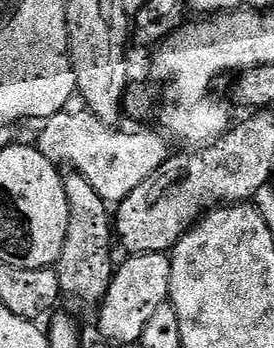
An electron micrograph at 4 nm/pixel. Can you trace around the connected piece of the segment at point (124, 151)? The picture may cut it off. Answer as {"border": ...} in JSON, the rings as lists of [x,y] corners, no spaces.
{"border":[[[84,108],[69,113],[62,112],[44,119],[39,148],[43,156],[58,168],[71,168],[72,173],[83,176],[106,204],[120,204],[149,176],[155,176],[155,172],[159,172],[161,165],[171,157],[171,142],[164,133],[141,130],[138,134],[124,134],[121,128],[103,124],[99,116]]]}

